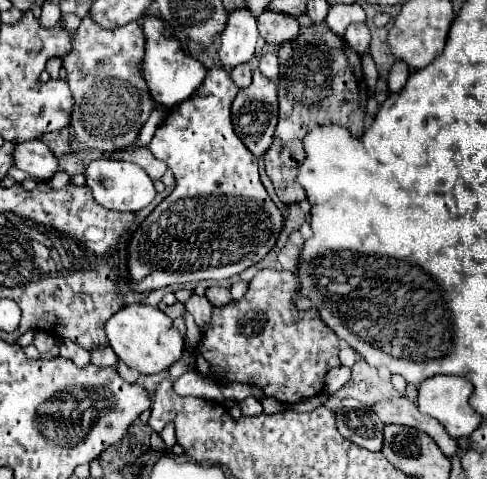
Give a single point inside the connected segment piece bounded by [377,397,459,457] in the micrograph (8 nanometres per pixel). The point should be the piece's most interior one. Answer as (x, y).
(401, 410)

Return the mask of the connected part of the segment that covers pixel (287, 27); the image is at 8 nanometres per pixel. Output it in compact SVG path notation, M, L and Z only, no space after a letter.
M265 11L257 17L257 21L259 21L259 33L269 45L283 45L285 41L291 41L299 35L299 23L291 15Z

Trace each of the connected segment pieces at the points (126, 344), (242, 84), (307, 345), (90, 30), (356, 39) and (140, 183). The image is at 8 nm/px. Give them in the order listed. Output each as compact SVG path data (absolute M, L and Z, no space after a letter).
M147 303L125 305L105 323L105 333L117 357L127 367L137 369L143 375L167 371L175 361L181 359L183 349L185 349L183 335L173 325L173 319L167 317L159 307L151 307Z
M245 63L245 65L239 65L239 67L235 67L235 69L231 71L231 79L237 83L239 89L245 89L245 87L251 83L251 73L253 73L251 65Z
M261 269L249 283L249 289L241 301L213 309L213 321L209 323L203 341L197 347L195 367L203 377L213 377L217 383L251 383L263 389L265 397L273 397L279 403L297 403L301 399L319 395L325 387L325 375L329 369L339 367L339 337L319 319L319 311L297 311L293 299L299 295L299 279L289 271Z
M87 15L81 21L79 29L73 33L71 45L71 51L63 57L67 83L75 97L71 113L71 147L111 153L119 147L135 145L141 127L155 107L155 101L151 99L141 73L141 25L133 21L119 29L103 29Z
M351 23L347 27L347 33L343 37L347 41L347 45L357 51L359 55L367 53L369 51L369 45L371 45L371 33L369 33L369 27L365 23Z
M109 157L95 159L87 165L85 177L87 177L87 187L91 187L91 191L93 191L95 201L99 205L103 205L105 209L111 209L111 211L131 211L131 213L141 211L157 195L149 175L135 163L115 161L115 159L109 159Z

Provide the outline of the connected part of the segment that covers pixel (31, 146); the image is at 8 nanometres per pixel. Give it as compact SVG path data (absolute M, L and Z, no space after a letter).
M39 139L19 143L15 147L13 157L15 157L15 167L27 171L29 175L33 175L33 177L37 177L41 181L49 181L59 171L59 159Z

